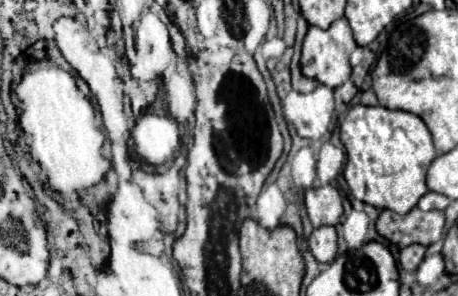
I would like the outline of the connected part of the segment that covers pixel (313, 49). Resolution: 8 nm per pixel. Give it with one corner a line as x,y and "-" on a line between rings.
341,18
339,22
333,22
327,30
319,30
317,26
311,26
305,42
303,42
303,52
301,52
301,72
307,78
313,78
331,90
341,86
345,80
351,76
351,64
349,64
349,54
355,50
355,40
351,34
351,26
347,26
347,20

